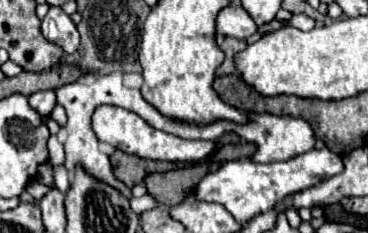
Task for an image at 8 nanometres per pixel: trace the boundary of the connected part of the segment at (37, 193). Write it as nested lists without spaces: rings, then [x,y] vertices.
[[[32,181],[32,183],[26,187],[26,191],[28,191],[36,201],[40,201],[40,199],[50,191],[50,187],[44,185],[44,183],[40,183],[40,181]]]

